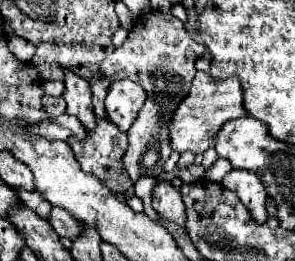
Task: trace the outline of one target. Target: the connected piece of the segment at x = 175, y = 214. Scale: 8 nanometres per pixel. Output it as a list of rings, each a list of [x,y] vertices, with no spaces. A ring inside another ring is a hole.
[[[159,181],[153,189],[153,209],[177,225],[185,225],[185,205],[181,193],[171,185],[171,181]]]

